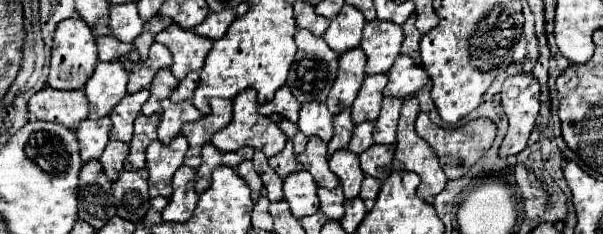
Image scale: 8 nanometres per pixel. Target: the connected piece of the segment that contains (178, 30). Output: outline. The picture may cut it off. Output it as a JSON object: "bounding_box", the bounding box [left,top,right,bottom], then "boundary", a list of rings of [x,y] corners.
{"bounding_box":[156,25,212,81],"boundary":[[[170,25],[168,29],[160,31],[156,35],[156,41],[170,49],[174,57],[170,71],[178,81],[186,77],[186,73],[200,69],[204,65],[206,53],[212,47],[212,41],[208,37],[196,35],[194,31],[186,31],[180,25]]]}

